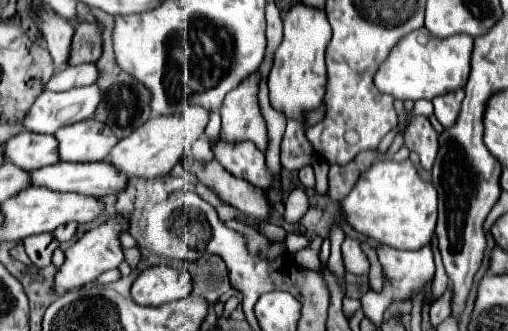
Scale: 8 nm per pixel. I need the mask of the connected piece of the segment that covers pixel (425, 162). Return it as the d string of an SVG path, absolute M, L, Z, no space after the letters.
M415 117L407 129L405 129L405 145L411 149L411 151L417 151L419 153L419 159L421 159L421 167L425 171L431 171L433 167L433 161L437 157L437 131L433 129L433 125L429 123L427 117Z

